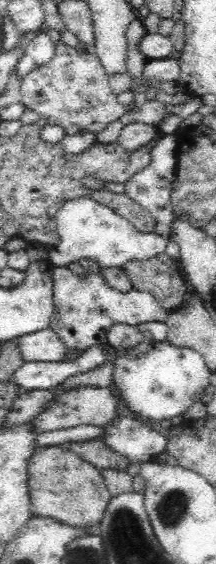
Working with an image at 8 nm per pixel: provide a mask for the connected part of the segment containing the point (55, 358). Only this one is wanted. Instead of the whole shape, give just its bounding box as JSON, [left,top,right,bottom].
[16,327,66,362]

